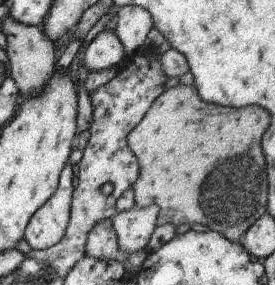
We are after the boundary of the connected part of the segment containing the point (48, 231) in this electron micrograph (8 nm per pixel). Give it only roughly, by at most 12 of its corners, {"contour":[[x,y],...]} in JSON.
{"contour":[[66,161],[54,192],[26,223],[32,249],[66,228],[73,191]]}

